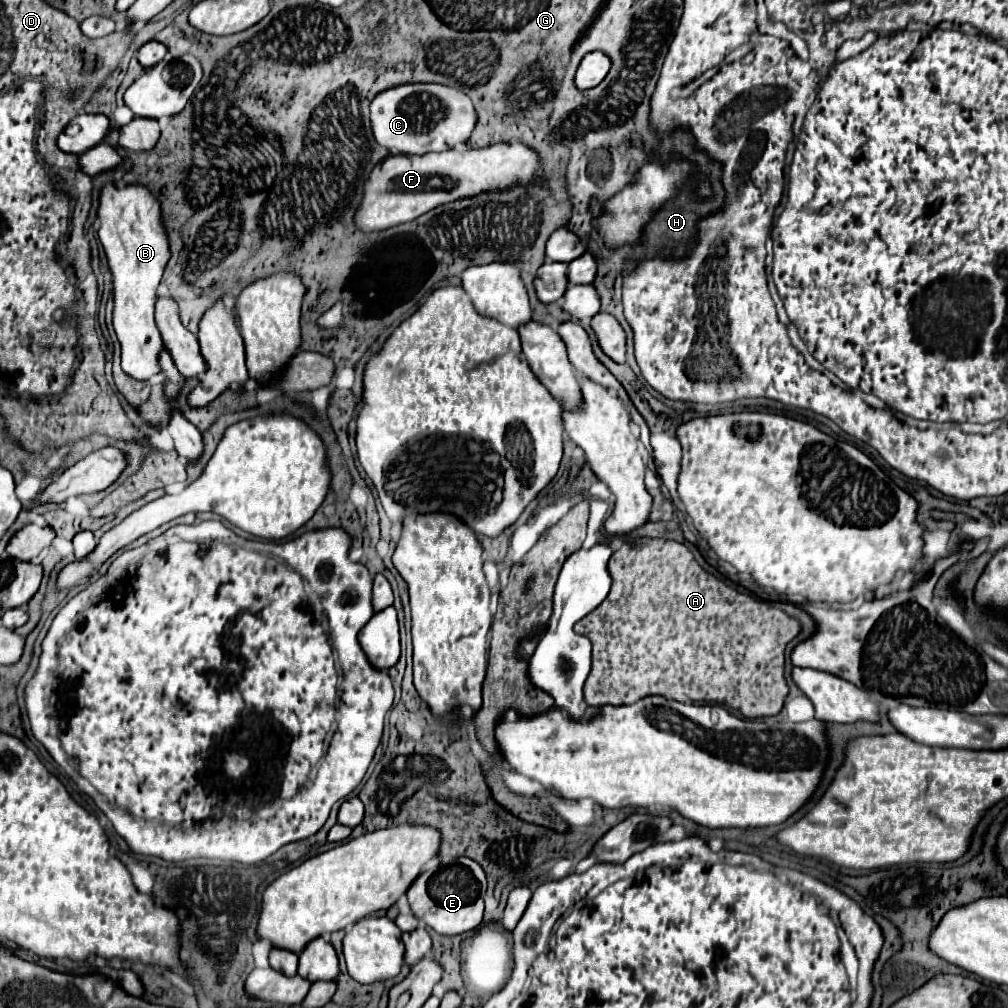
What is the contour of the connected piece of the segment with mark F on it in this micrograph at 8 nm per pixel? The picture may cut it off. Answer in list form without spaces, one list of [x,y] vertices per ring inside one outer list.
[[[520,141],[496,143],[486,149],[476,151],[444,151],[426,155],[390,155],[378,163],[364,187],[360,205],[354,213],[354,225],[362,233],[376,233],[390,229],[394,225],[414,221],[426,211],[456,201],[458,197],[468,197],[480,191],[506,189],[510,185],[528,185],[534,177],[540,177],[540,161],[532,149]]]

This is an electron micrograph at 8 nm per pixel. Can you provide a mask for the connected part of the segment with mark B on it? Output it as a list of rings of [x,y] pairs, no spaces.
[[[106,185],[100,195],[98,217],[98,237],[114,277],[112,325],[122,347],[122,369],[134,379],[150,379],[160,373],[156,357],[158,349],[162,349],[162,337],[154,323],[154,305],[164,265],[170,259],[166,231],[160,221],[160,205],[142,185]]]

